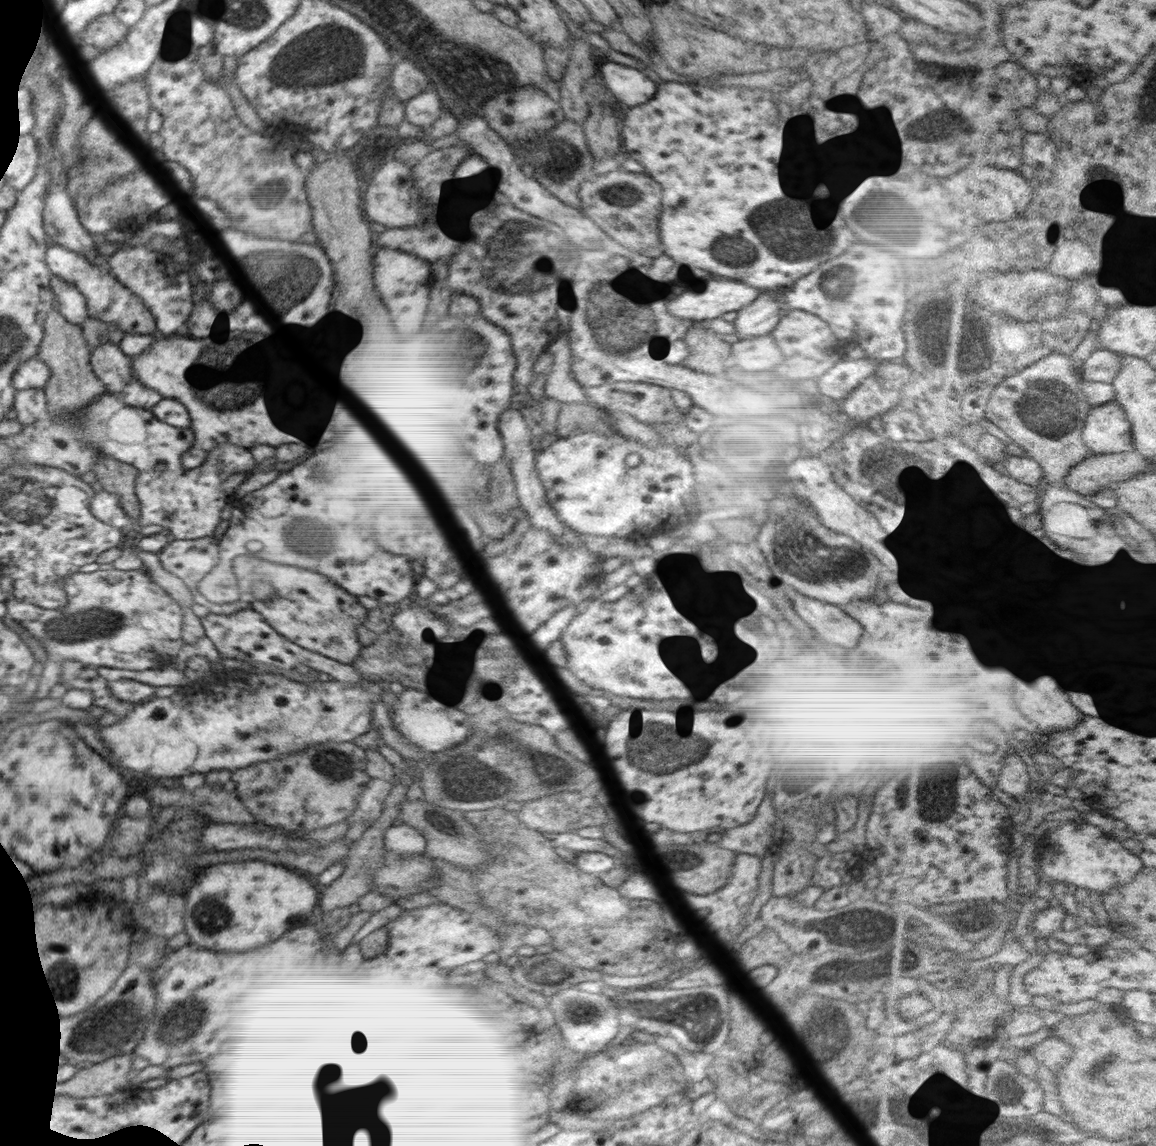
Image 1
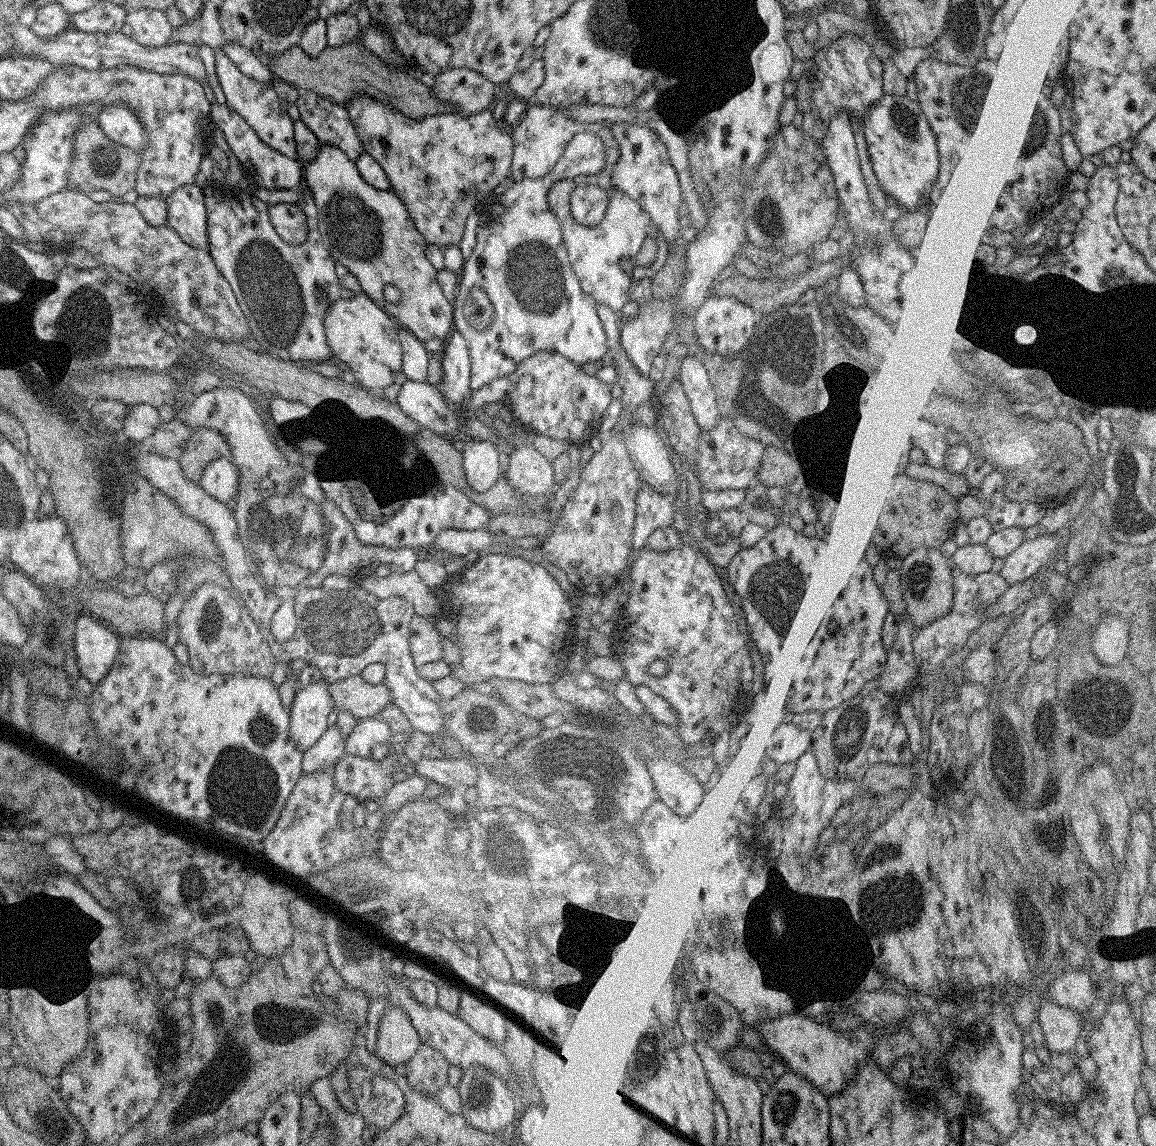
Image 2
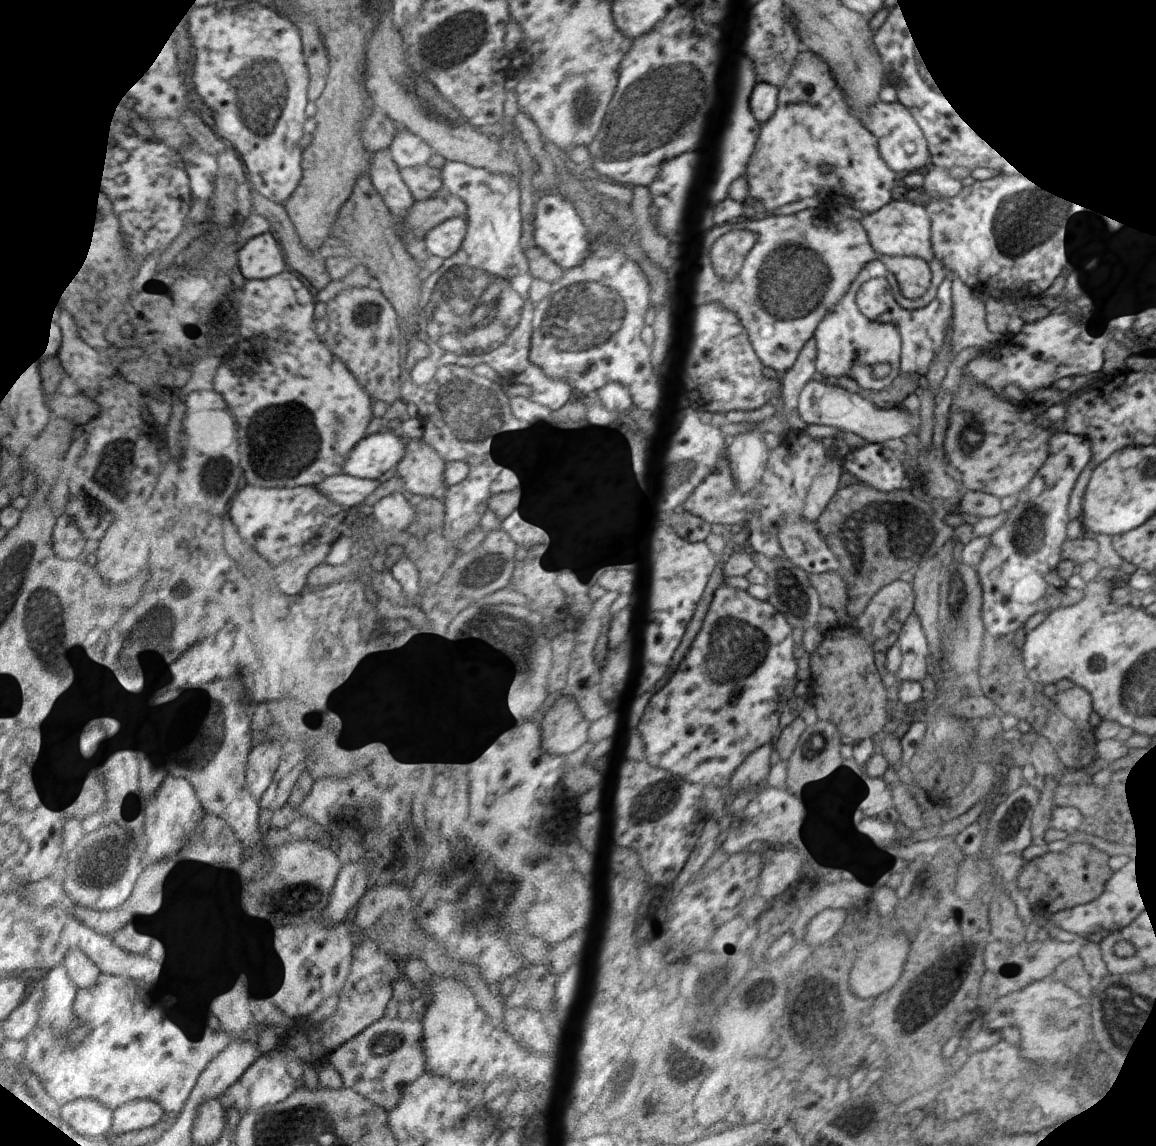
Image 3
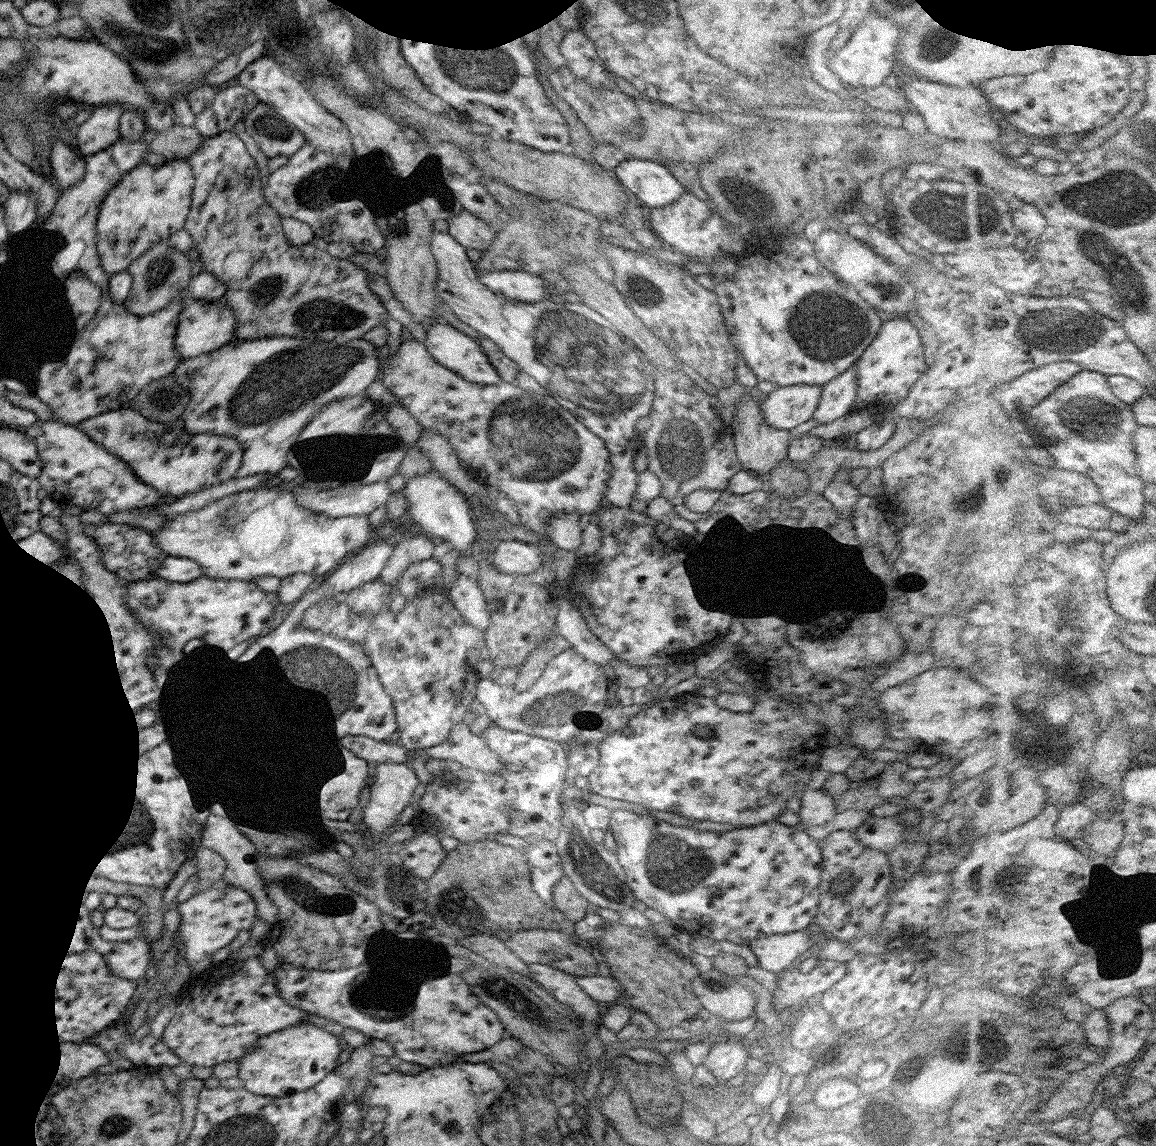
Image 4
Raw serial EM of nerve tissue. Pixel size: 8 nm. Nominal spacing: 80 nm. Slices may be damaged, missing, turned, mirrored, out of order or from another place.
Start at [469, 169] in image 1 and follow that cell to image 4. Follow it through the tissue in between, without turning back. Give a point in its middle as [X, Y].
[520, 286]

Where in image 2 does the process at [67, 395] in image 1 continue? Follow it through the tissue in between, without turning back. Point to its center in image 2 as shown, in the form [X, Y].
[339, 73]

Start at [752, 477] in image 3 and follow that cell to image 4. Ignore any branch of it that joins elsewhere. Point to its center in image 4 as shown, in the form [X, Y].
[471, 751]

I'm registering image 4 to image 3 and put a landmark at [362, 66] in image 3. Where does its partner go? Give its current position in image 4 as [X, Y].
[394, 123]

